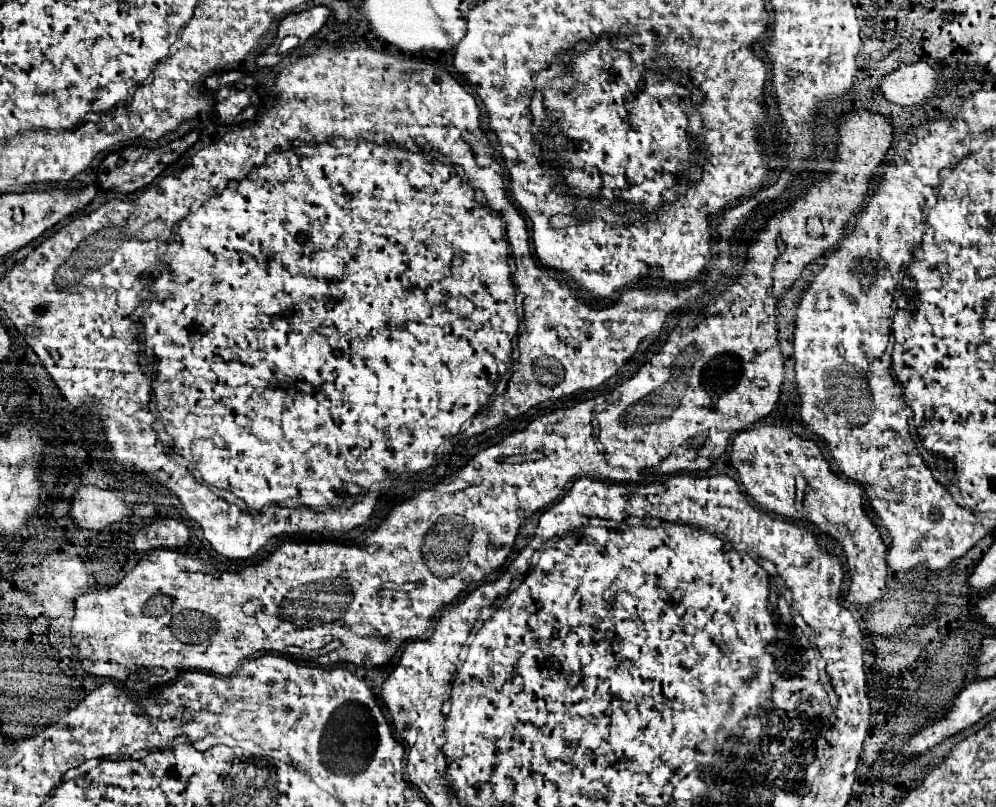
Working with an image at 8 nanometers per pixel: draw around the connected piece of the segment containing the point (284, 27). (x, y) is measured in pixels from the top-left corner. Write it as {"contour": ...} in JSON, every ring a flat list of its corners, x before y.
{"contour":[[317,5,309,11,301,11,301,13,291,13,287,15,277,31,277,39,283,39,285,35,297,35,303,43,315,35,325,21,333,15,333,11,327,5]]}

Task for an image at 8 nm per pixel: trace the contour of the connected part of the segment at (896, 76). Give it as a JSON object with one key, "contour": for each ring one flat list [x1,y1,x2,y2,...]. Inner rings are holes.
{"contour":[[919,61,915,65,903,65,889,73,879,89,887,101,903,107,915,107,929,103,937,97,939,73,933,63]]}

